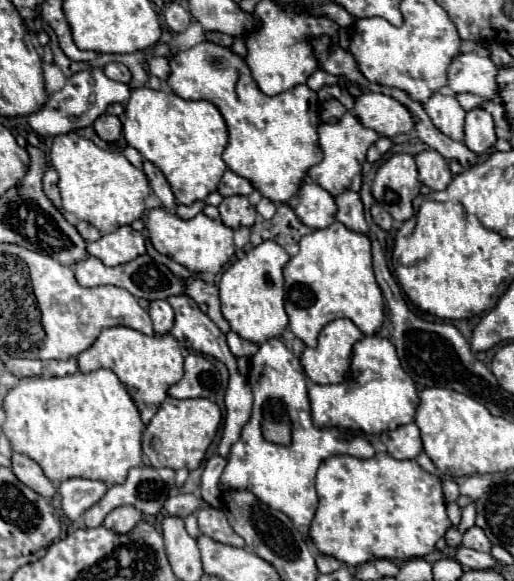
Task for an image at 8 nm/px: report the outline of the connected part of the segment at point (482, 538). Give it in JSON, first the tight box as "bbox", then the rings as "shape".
{"bbox":[463,526,491,552],"shape":[[[473,526],[471,530],[467,530],[463,534],[463,546],[467,548],[473,548],[473,550],[479,550],[479,552],[491,552],[491,542],[489,538],[485,536],[485,532],[477,526]]]}

